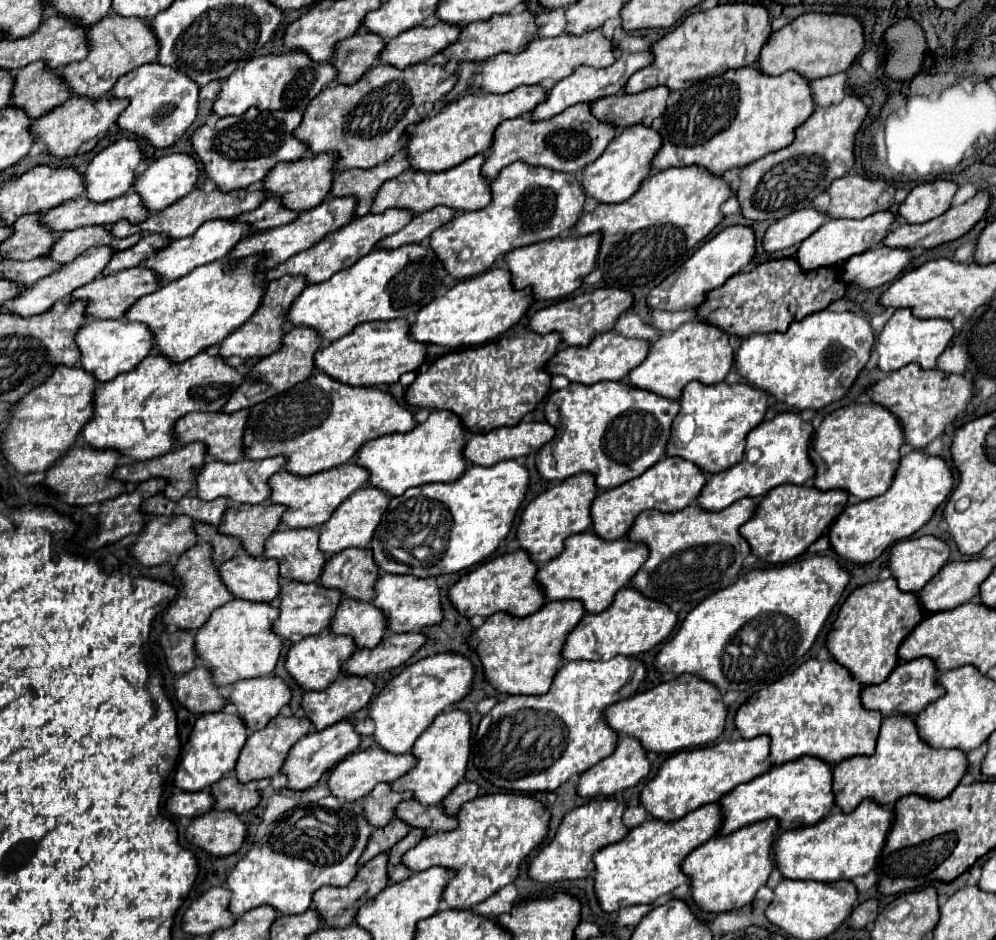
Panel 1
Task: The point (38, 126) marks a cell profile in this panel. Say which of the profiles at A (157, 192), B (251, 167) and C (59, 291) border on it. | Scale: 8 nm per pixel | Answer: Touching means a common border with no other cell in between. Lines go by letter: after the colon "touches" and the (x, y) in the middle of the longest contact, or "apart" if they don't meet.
A: apart
B: apart
C: apart

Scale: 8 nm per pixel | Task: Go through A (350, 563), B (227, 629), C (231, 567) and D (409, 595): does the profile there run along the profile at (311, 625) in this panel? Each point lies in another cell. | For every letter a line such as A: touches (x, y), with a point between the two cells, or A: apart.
A: touches (330, 588)
B: touches (273, 623)
C: touches (279, 591)
D: apart

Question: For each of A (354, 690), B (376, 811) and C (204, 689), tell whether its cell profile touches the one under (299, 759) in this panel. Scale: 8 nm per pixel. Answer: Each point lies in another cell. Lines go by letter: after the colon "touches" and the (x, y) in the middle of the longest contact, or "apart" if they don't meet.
A: touches (331, 725)
B: apart
C: apart

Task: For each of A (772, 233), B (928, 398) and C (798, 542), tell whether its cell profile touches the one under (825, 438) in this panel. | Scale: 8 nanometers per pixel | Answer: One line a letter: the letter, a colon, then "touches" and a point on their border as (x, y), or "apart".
A: apart
B: touches (894, 415)
C: touches (831, 489)

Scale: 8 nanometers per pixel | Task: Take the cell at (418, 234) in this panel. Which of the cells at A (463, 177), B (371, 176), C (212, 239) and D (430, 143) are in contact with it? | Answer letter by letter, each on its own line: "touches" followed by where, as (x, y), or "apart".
A: touches (436, 206)
B: apart
C: apart
D: apart

